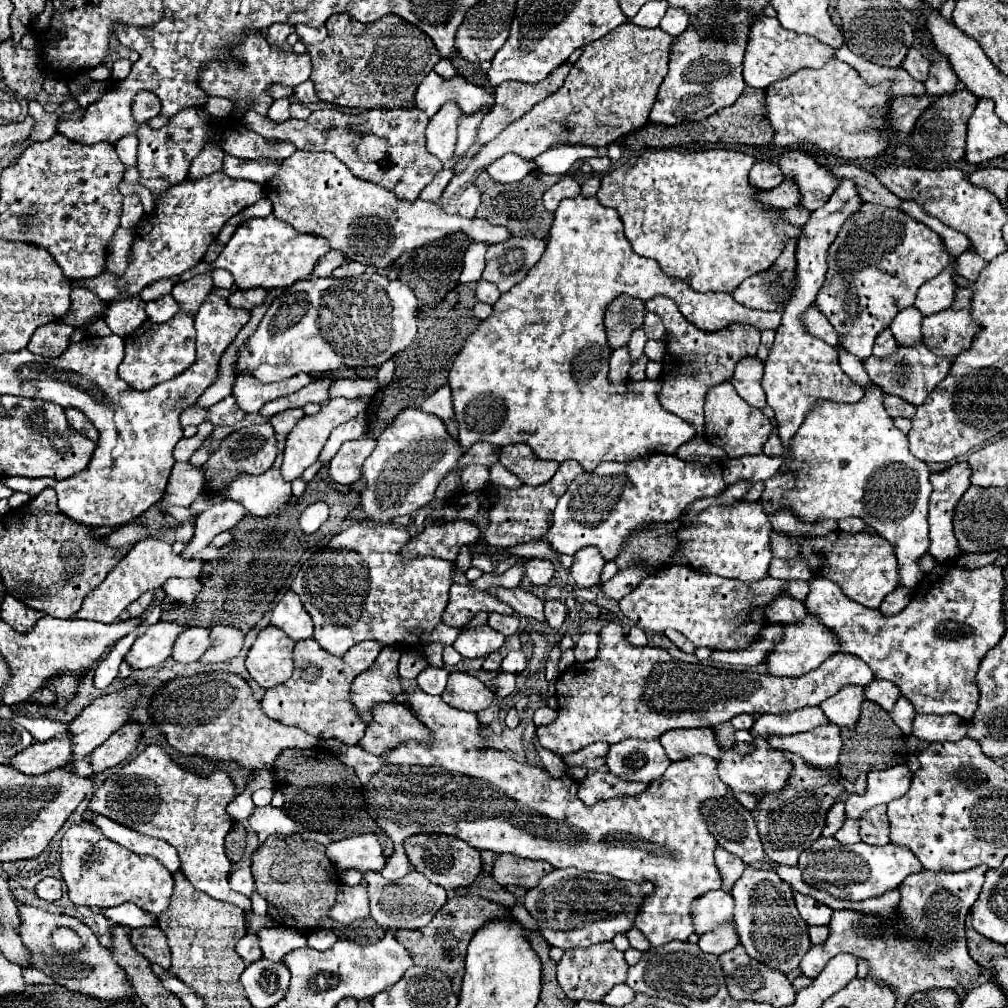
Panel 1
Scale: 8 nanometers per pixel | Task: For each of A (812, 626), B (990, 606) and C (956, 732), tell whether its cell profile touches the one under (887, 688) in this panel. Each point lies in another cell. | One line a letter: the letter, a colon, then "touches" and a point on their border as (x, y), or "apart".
A: apart
B: touches (891, 682)
C: apart

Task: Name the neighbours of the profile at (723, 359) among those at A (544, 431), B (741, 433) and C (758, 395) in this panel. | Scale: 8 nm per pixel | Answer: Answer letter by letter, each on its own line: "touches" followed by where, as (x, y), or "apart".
A: touches (697, 325)
B: touches (704, 400)
C: touches (738, 362)

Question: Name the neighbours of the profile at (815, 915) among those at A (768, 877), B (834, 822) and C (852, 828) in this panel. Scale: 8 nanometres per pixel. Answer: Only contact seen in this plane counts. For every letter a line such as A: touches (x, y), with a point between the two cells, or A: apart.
A: touches (798, 911)
B: apart
C: apart

